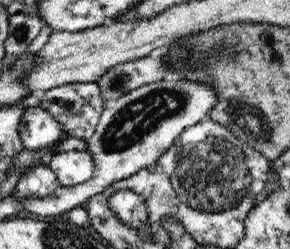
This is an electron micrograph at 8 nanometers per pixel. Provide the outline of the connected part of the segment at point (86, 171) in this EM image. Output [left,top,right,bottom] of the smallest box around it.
[46,150,94,187]

